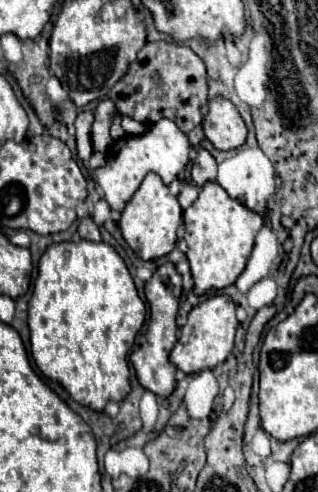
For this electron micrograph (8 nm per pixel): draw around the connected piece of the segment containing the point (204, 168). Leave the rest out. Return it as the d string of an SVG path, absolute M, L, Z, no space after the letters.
M199 148L197 156L193 160L193 170L191 170L191 178L195 182L195 186L205 186L207 182L213 182L217 178L217 164L215 158L205 150Z

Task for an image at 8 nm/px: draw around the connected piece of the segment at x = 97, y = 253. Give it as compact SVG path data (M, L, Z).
M81 240L79 244L51 244L45 250L39 260L39 276L29 300L31 356L41 374L53 382L59 382L75 402L95 412L103 412L107 402L121 402L131 392L127 342L135 340L135 334L143 322L145 304L133 286L125 262L109 244Z

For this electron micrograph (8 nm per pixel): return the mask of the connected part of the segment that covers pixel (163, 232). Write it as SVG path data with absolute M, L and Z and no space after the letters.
M147 174L137 192L133 194L133 198L125 204L117 224L125 242L141 260L157 260L167 256L175 248L181 216L183 210L177 198L169 192L169 188L161 182L161 178L157 178L157 174Z

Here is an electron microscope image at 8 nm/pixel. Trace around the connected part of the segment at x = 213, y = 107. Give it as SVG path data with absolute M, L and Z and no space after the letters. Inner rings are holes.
M215 98L207 104L209 112L203 120L203 130L207 140L217 150L235 150L245 144L247 128L237 108L227 98Z

